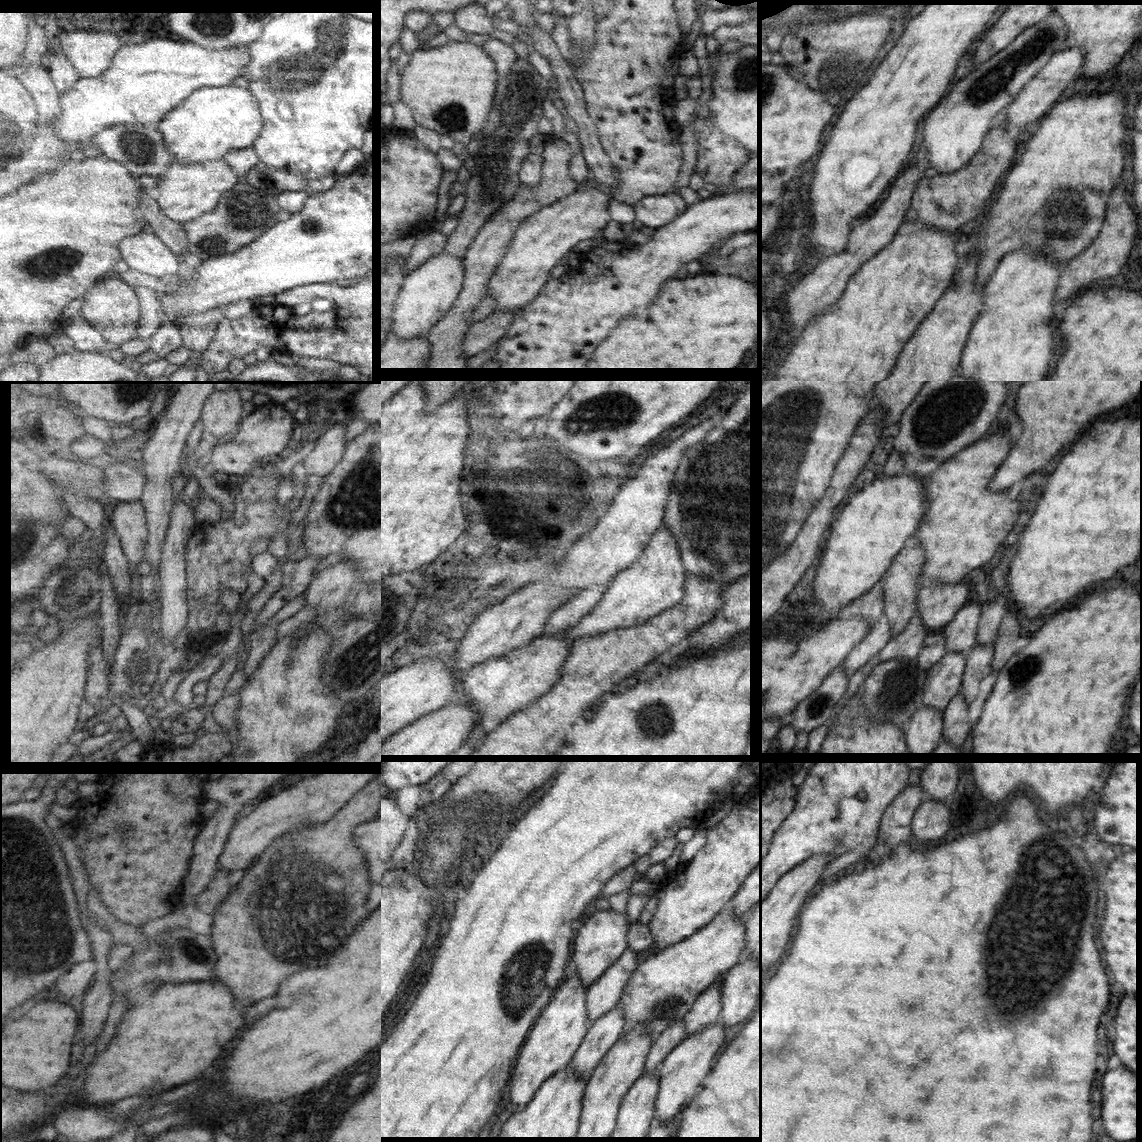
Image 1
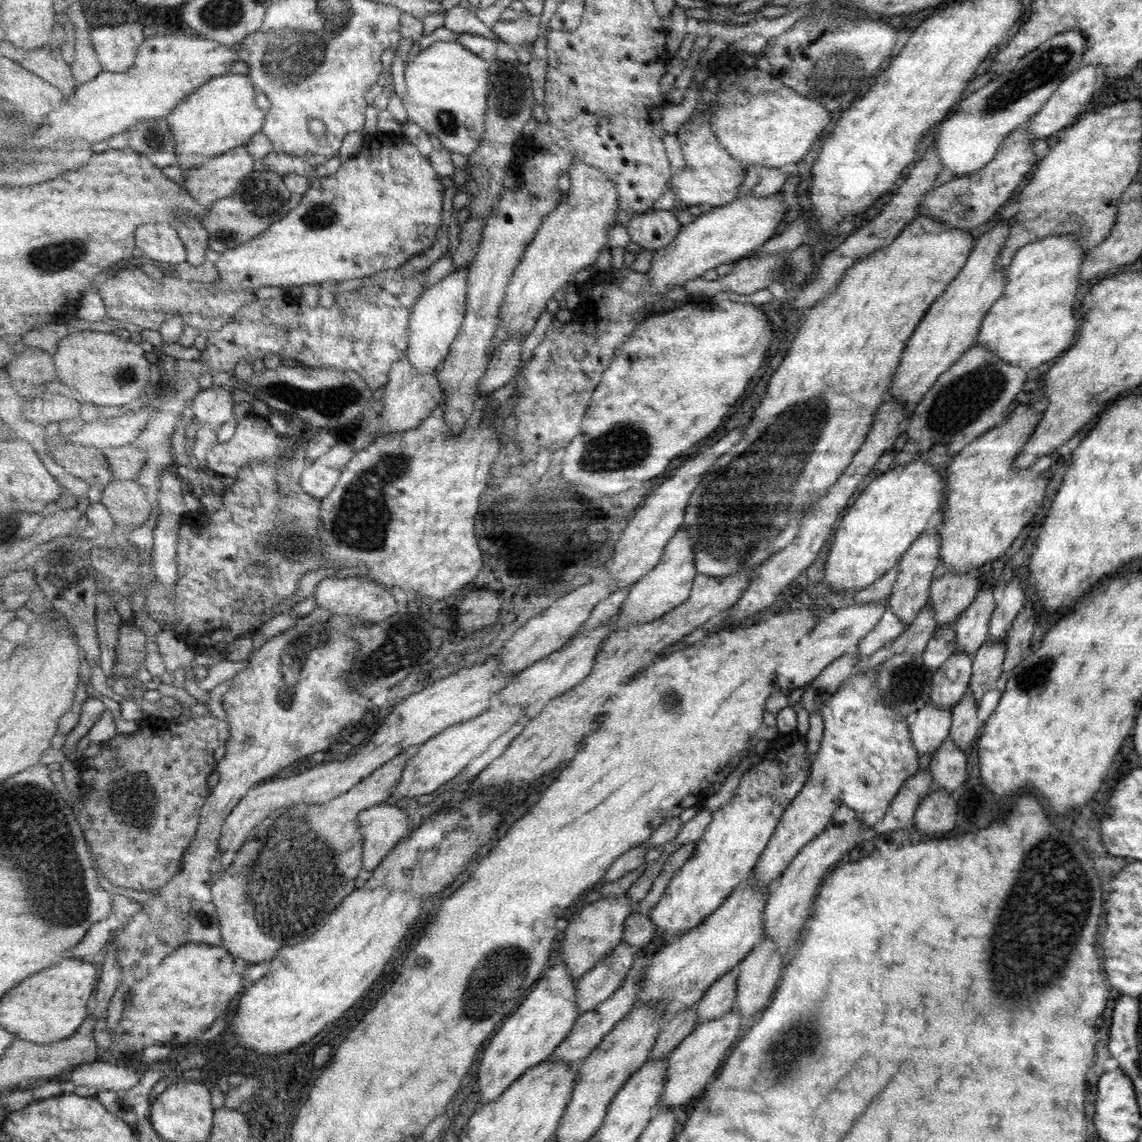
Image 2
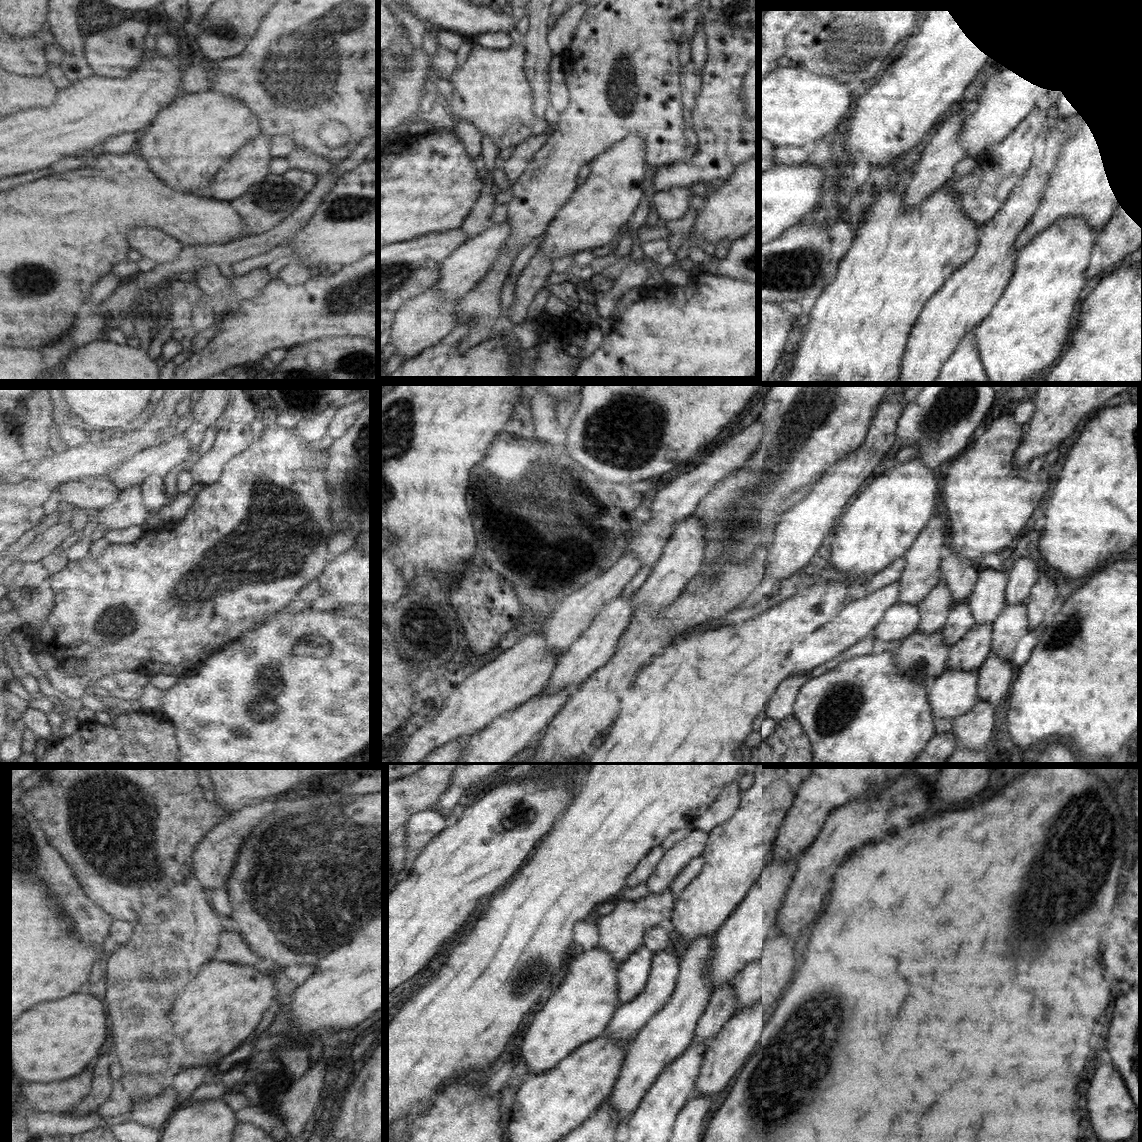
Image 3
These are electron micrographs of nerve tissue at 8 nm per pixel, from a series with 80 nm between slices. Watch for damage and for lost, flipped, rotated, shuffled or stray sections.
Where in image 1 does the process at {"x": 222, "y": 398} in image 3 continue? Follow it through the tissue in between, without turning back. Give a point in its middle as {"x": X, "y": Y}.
{"x": 223, "y": 413}

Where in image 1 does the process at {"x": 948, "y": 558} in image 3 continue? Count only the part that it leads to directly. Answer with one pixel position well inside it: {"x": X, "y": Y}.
{"x": 939, "y": 603}

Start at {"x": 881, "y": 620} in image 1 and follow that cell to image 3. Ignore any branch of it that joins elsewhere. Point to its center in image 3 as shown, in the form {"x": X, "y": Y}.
{"x": 900, "y": 622}

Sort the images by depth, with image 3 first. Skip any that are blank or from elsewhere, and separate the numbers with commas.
3, 2, 1

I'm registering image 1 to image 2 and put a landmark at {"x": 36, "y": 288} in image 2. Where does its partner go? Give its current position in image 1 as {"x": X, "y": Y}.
{"x": 25, "y": 305}

